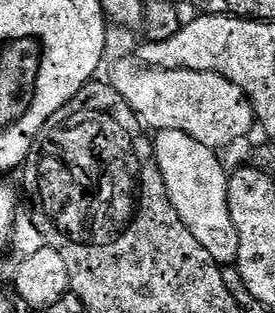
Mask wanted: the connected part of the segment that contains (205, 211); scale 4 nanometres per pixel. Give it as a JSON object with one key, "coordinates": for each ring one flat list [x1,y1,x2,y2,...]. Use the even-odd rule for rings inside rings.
{"coordinates":[[179,130,156,133,155,155,171,198,171,206,175,206,179,218,183,218,183,226,195,234,195,242,199,242,199,246,203,246,203,250,207,250,207,254,211,254,218,264,236,265,239,234,235,230,235,222,231,220,229,176,217,157,220,155]]}

